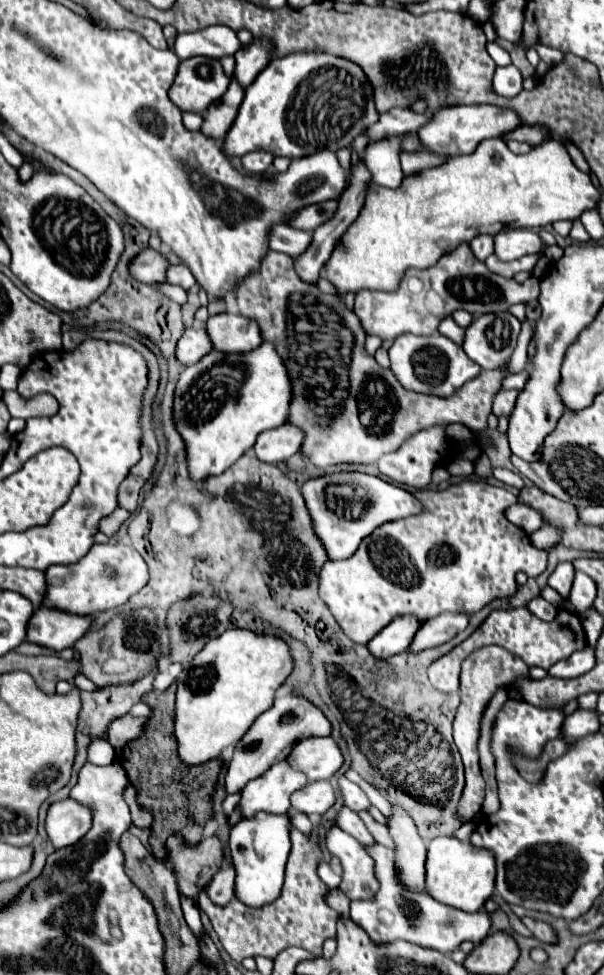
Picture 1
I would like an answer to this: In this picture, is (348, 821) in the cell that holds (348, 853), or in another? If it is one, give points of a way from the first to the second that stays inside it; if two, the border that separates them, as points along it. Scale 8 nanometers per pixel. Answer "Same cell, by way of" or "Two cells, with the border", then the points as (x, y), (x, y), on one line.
Two cells, with the border (335, 825), (344, 832), (351, 834), (360, 844), (367, 847)

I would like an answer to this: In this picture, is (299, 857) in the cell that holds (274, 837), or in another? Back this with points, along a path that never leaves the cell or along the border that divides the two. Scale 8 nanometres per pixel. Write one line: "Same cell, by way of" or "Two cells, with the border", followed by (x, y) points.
Two cells, with the border (235, 897), (251, 907), (260, 907), (273, 902), (280, 896), (283, 888), (285, 867), (291, 850), (291, 827)

